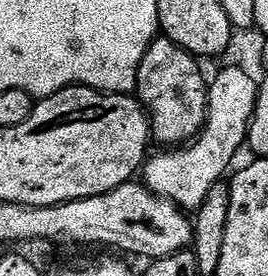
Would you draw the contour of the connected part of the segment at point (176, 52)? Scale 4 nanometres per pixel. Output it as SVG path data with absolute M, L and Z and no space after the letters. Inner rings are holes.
M163 36L157 37L156 41L149 46L148 50L144 54L144 59L142 60L142 64L138 68L138 72L136 73L136 89L135 93L138 95L138 101L141 106L144 107L147 115L148 120L150 123L150 134L153 139L156 138L158 141L161 142L161 147L164 148L180 148L183 147L185 144L191 143L193 140L199 139L200 131L204 129L204 122L208 118L208 87L209 83L206 81L204 82L204 74L200 71L201 63L197 61L197 59L193 58L192 55L186 53L184 49L179 46L178 44L174 44L168 38Z

